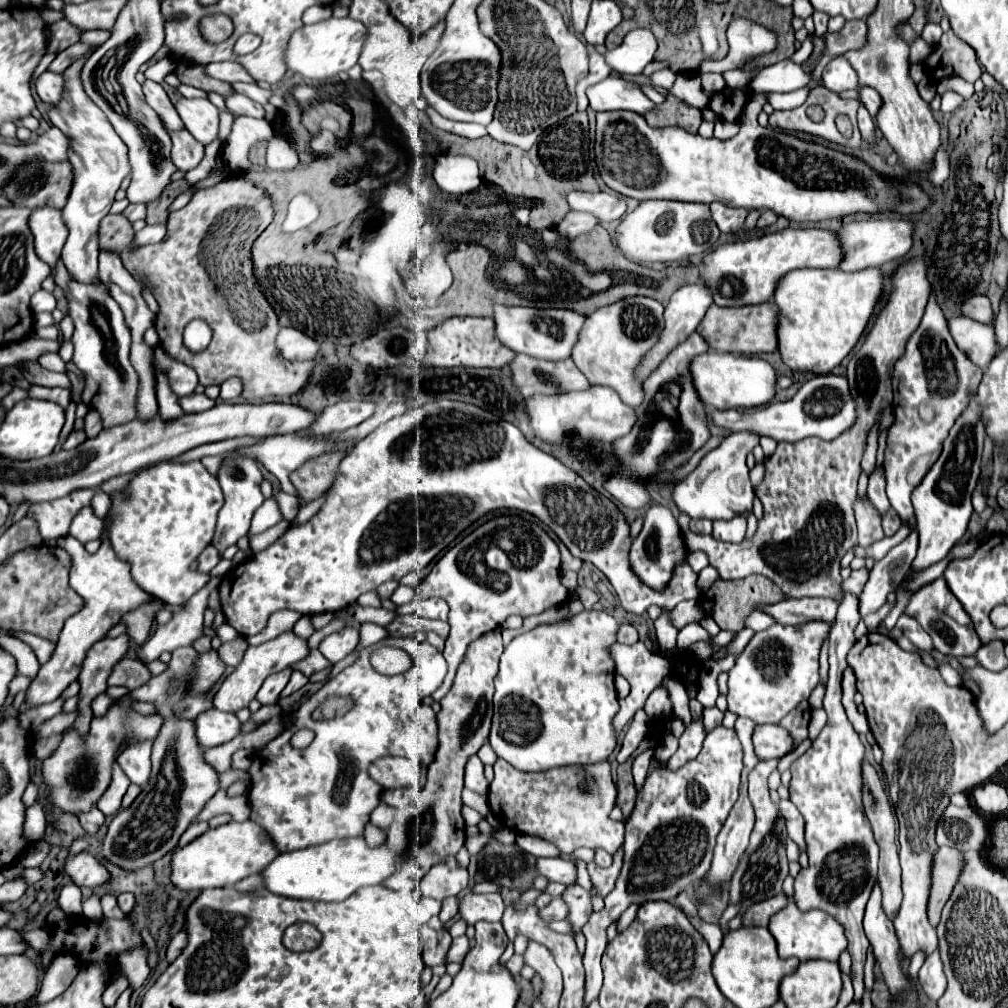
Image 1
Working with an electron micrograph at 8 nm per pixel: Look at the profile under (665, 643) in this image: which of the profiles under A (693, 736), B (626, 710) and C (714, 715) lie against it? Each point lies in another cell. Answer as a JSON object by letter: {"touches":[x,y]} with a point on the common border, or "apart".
{"A":"apart","B":{"touches":[664,653]},"C":"apart"}

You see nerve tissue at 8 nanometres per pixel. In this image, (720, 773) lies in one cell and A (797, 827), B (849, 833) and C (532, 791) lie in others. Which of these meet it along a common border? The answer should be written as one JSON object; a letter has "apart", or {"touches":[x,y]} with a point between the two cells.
{"A":"apart","B":"apart","C":{"touches":[623,834]}}

